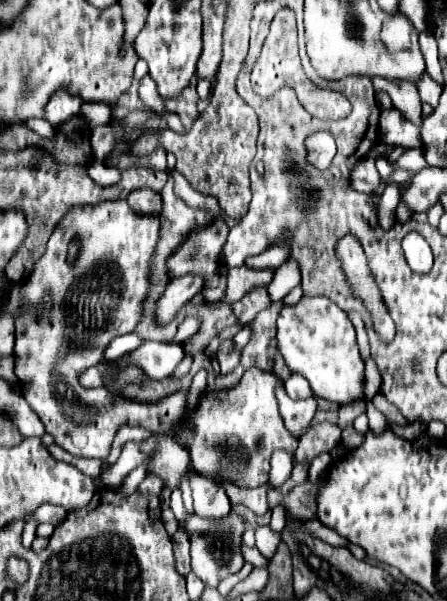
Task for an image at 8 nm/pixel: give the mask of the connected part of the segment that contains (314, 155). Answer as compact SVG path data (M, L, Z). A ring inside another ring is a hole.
M313 132L305 138L305 150L307 164L317 170L325 170L335 156L335 140L331 132Z

